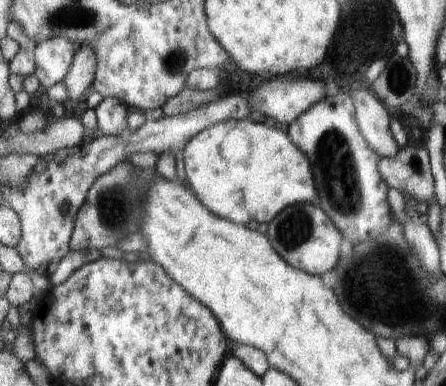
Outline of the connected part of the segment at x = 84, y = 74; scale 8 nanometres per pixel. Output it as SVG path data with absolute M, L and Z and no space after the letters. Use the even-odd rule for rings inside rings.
M84 43L77 46L74 61L70 71L61 81L69 99L82 98L83 94L91 87L96 77L96 55L94 49Z

